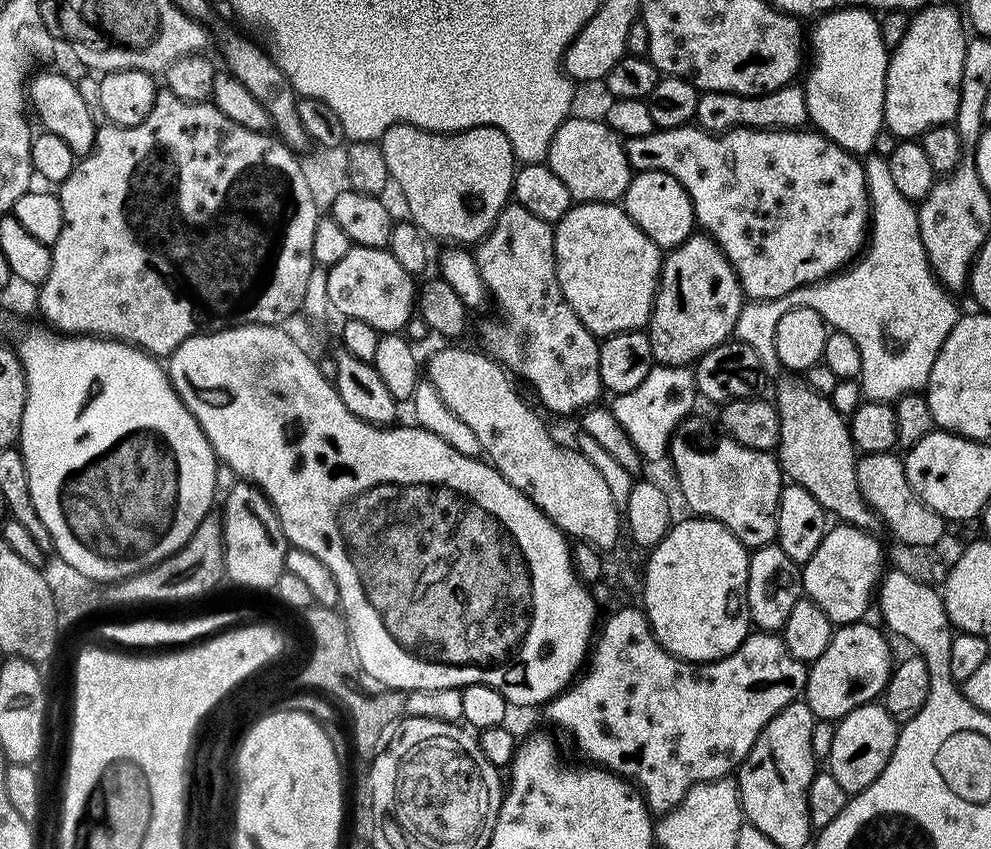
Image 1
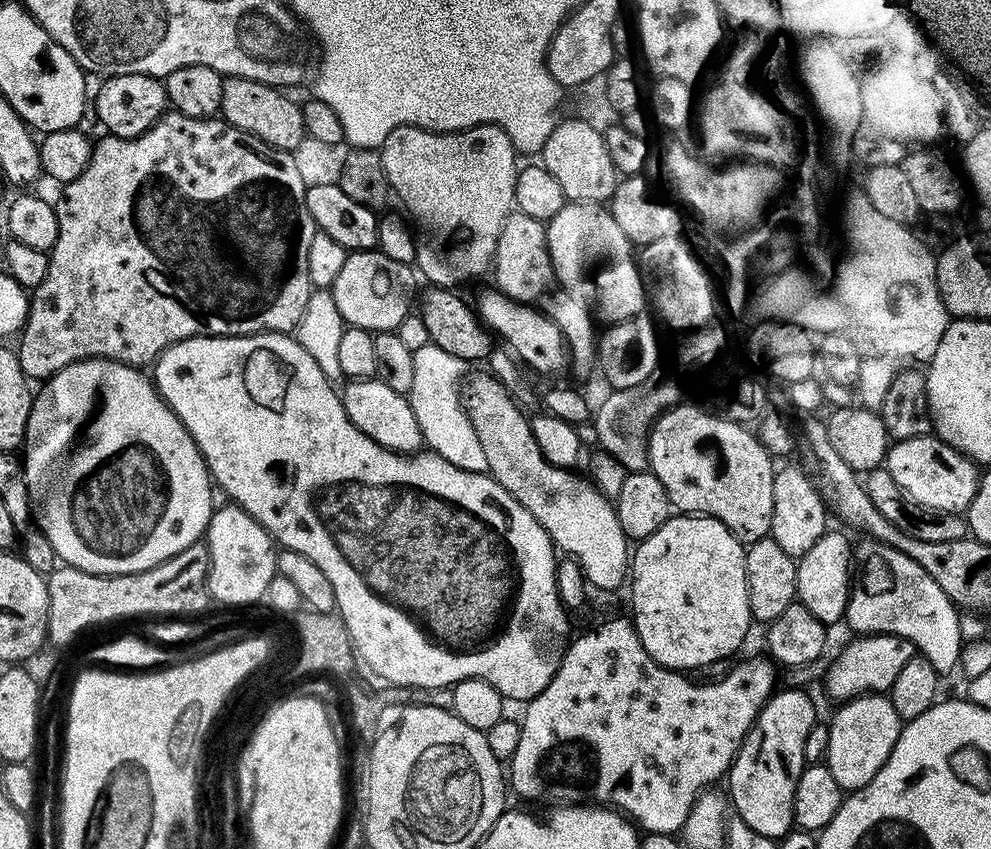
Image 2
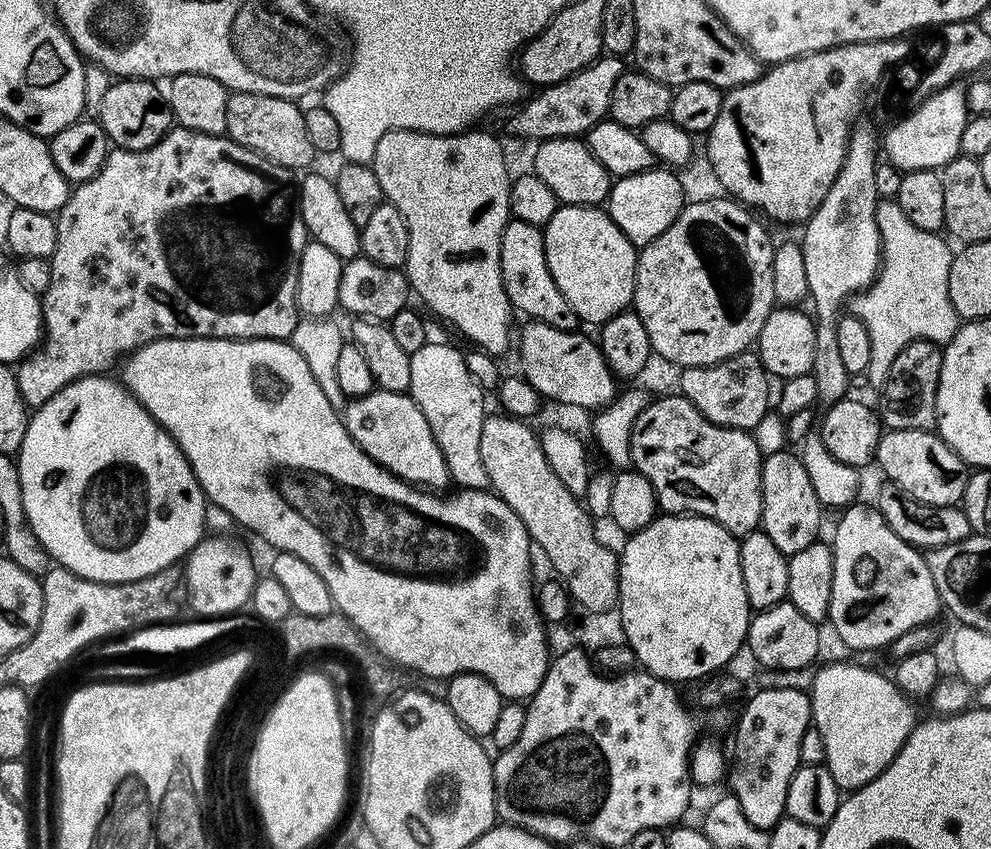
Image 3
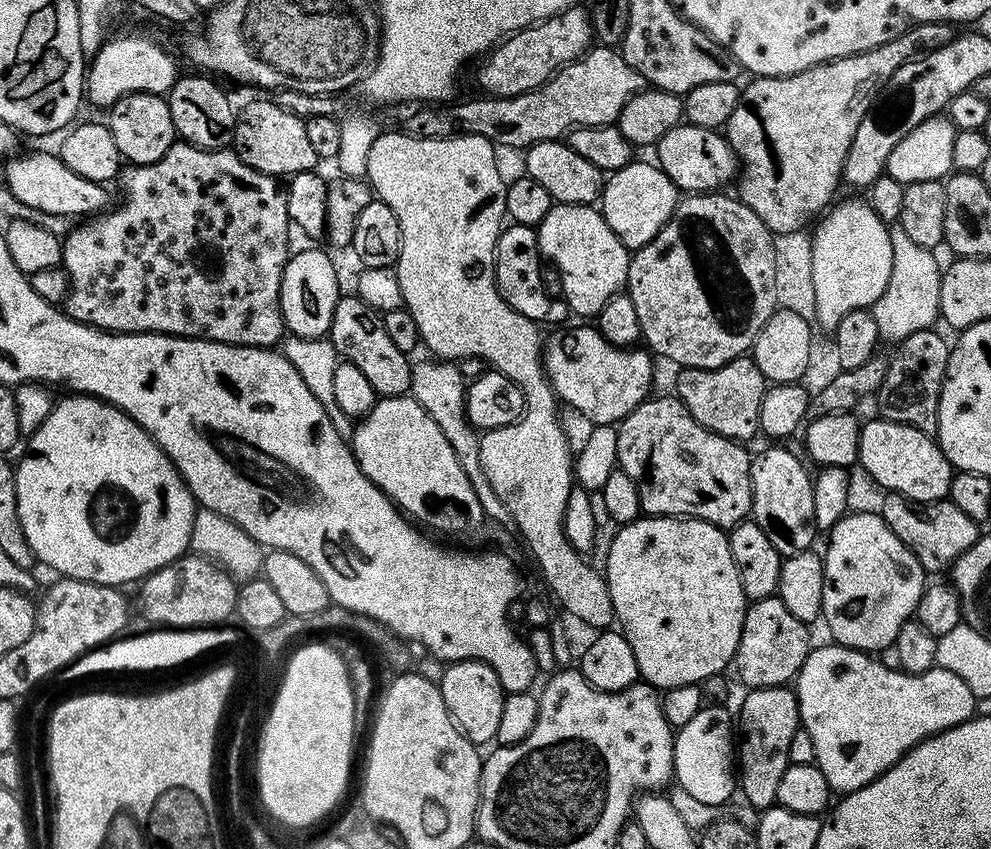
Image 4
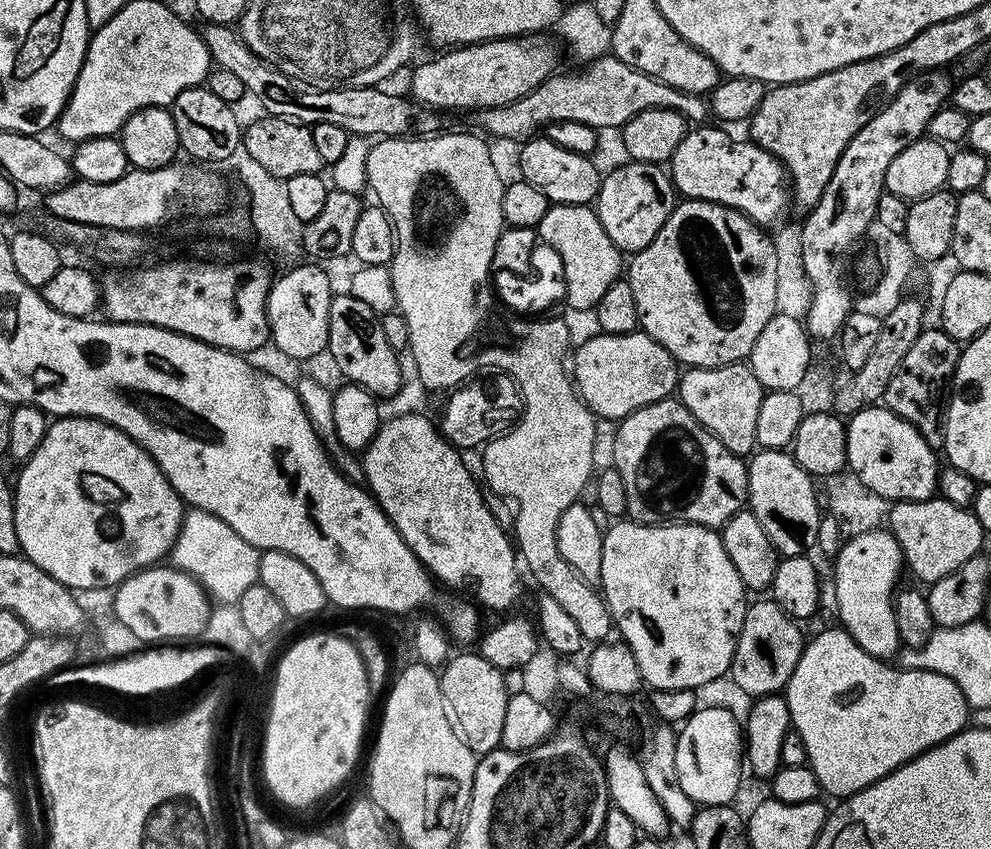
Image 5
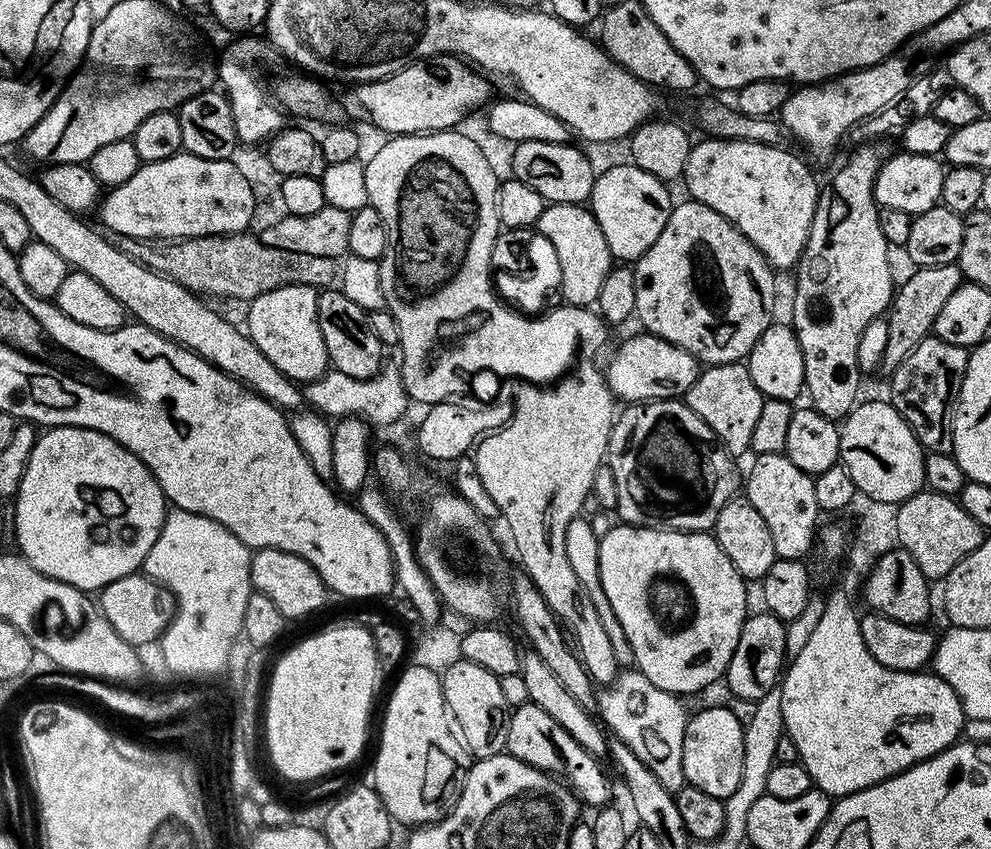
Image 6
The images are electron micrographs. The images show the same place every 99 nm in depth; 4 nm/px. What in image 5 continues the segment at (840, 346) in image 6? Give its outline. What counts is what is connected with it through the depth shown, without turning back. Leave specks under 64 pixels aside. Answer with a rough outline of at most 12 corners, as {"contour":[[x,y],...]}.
{"contour":[[944,70],[907,80],[850,138],[798,229],[809,337],[853,312],[852,251],[890,162],[949,103]]}

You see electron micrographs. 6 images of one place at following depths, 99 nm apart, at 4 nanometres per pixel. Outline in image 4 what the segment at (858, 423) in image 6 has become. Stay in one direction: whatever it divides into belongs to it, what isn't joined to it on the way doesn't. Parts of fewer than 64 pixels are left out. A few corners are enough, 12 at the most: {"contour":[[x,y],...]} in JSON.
{"contour":[[861,423],[858,464],[907,500],[945,499],[954,469],[914,426]]}

